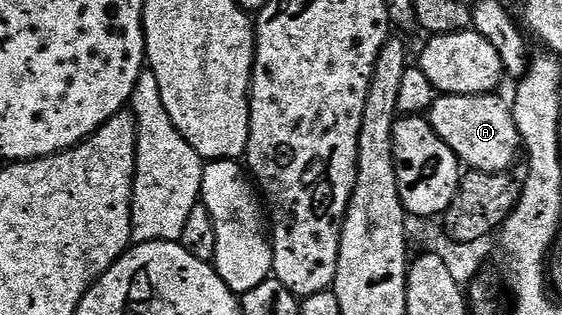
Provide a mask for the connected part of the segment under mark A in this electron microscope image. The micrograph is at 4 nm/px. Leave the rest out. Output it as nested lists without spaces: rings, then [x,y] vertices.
[[[441,94],[432,103],[431,111],[427,112],[426,118],[433,129],[450,145],[450,149],[456,154],[457,159],[465,168],[481,171],[482,173],[494,173],[503,175],[511,172],[516,163],[516,154],[521,154],[522,144],[518,125],[514,125],[512,109],[507,98],[499,99],[499,94],[490,95],[446,95]]]

